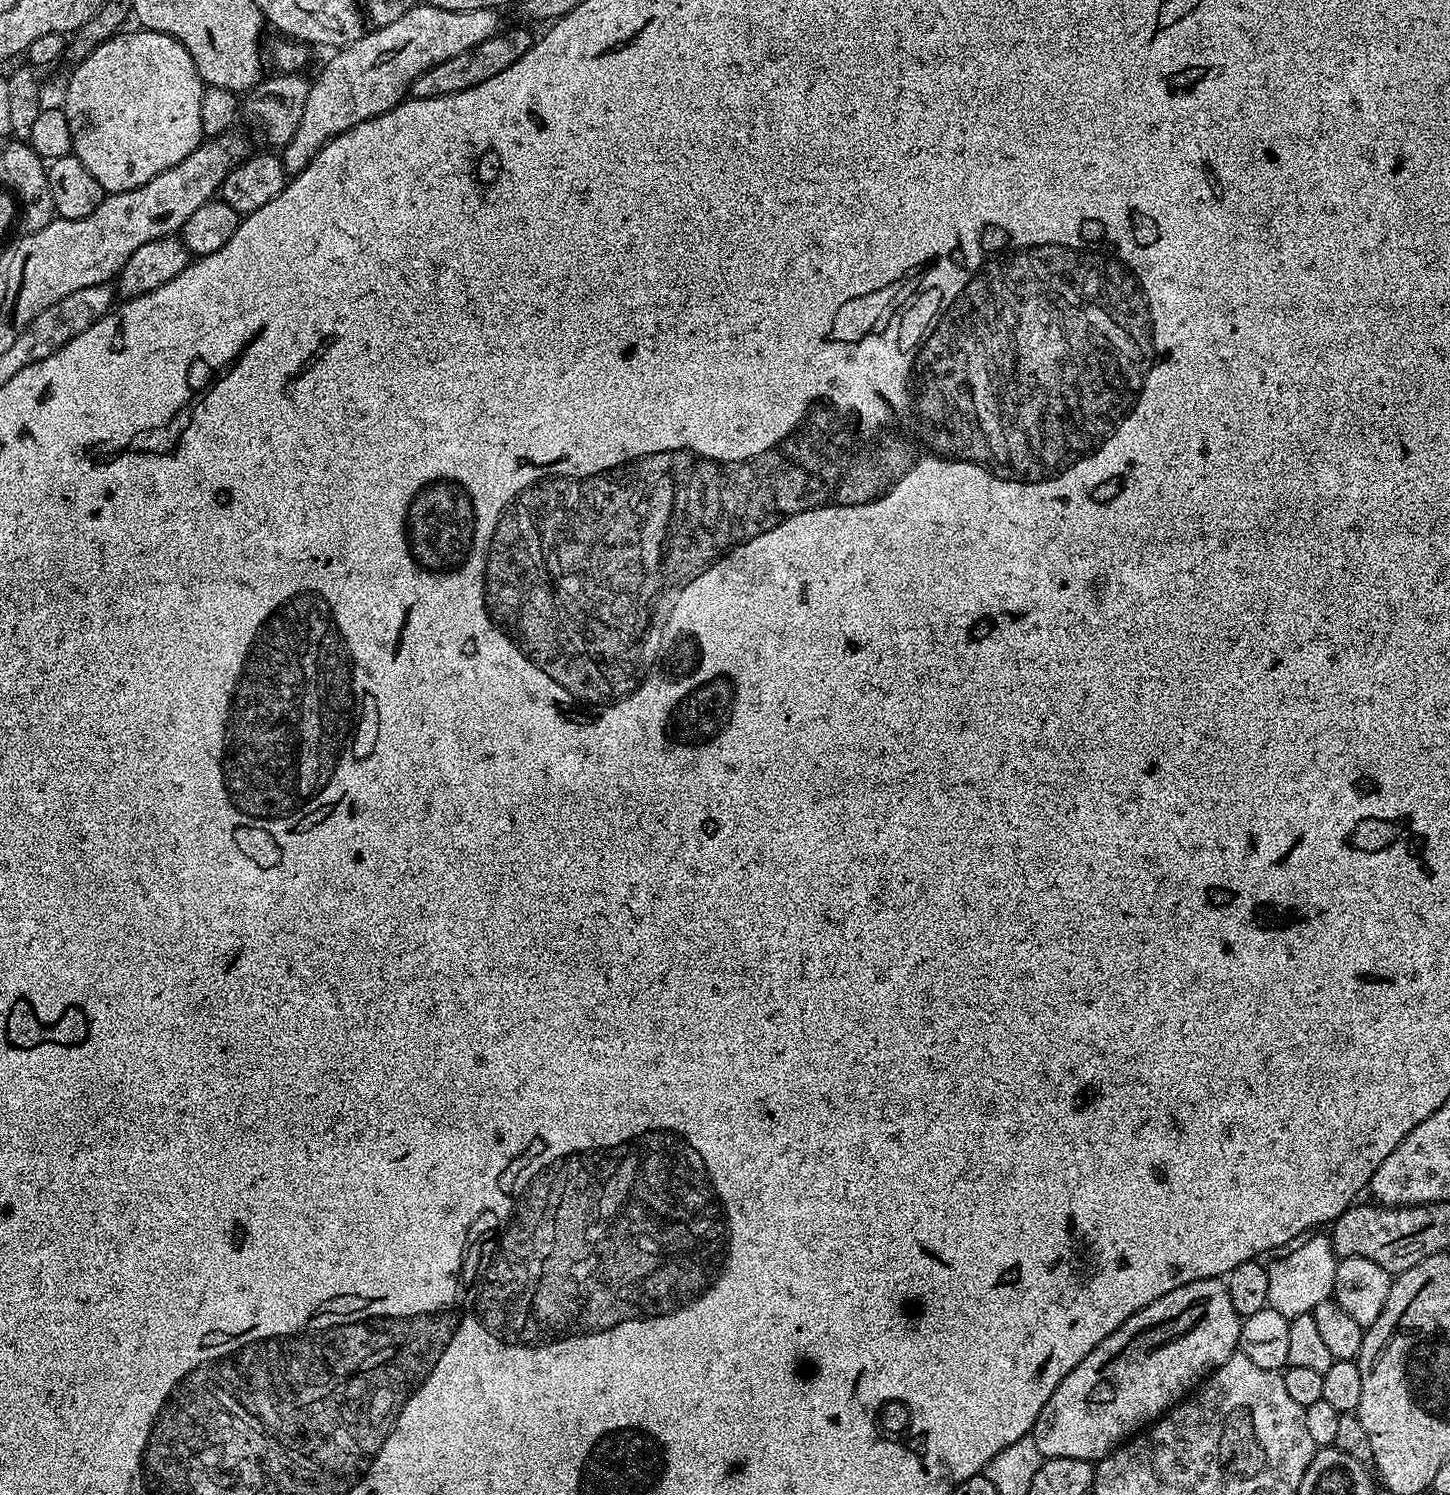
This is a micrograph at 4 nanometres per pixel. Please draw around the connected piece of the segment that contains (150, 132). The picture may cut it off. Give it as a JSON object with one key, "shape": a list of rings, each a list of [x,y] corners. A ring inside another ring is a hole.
{"shape":[[[121,31],[106,42],[102,42],[102,46],[98,46],[85,60],[81,60],[71,69],[72,77],[68,80],[68,89],[65,90],[64,101],[62,101],[64,113],[70,122],[71,155],[76,156],[78,162],[82,162],[82,166],[86,166],[86,170],[90,170],[94,182],[98,182],[98,186],[102,186],[105,193],[108,194],[134,190],[138,186],[150,182],[150,178],[158,178],[158,174],[162,174],[162,170],[170,170],[170,166],[178,166],[178,162],[182,162],[182,158],[190,158],[190,154],[194,154],[194,150],[205,139],[202,130],[202,94],[206,85],[198,74],[198,70],[194,66],[194,58],[190,58],[186,46],[182,46],[182,42],[178,42],[174,37],[161,32],[128,31]]]}

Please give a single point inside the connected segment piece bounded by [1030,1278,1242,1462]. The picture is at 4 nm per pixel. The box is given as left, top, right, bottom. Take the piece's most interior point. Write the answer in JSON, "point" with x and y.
{"point":[1157,1357]}

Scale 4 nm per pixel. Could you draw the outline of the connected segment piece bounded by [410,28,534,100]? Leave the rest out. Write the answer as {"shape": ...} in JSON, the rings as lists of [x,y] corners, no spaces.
{"shape":[[[512,28],[505,34],[497,34],[486,38],[477,48],[470,52],[454,54],[454,58],[446,58],[446,62],[438,62],[430,66],[418,78],[414,78],[410,89],[411,99],[421,100],[422,98],[434,98],[435,96],[445,96],[446,94],[458,94],[462,90],[470,90],[478,86],[478,82],[486,82],[486,78],[494,78],[494,74],[502,74],[506,66],[514,66],[526,50],[530,50],[534,43],[534,36],[531,36],[524,28]]]}

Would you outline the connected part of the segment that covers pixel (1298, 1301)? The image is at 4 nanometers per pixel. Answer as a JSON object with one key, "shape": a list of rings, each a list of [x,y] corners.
{"shape":[[[1320,1234],[1309,1235],[1307,1237],[1308,1244],[1304,1244],[1305,1242],[1297,1243],[1295,1247],[1288,1250],[1293,1250],[1293,1252],[1285,1251],[1283,1253],[1285,1256],[1281,1260],[1267,1265],[1268,1277],[1270,1278],[1268,1307],[1278,1310],[1278,1314],[1282,1314],[1288,1321],[1307,1312],[1312,1313],[1318,1306],[1318,1302],[1333,1299],[1338,1257],[1332,1248],[1331,1235],[1316,1235]]]}

